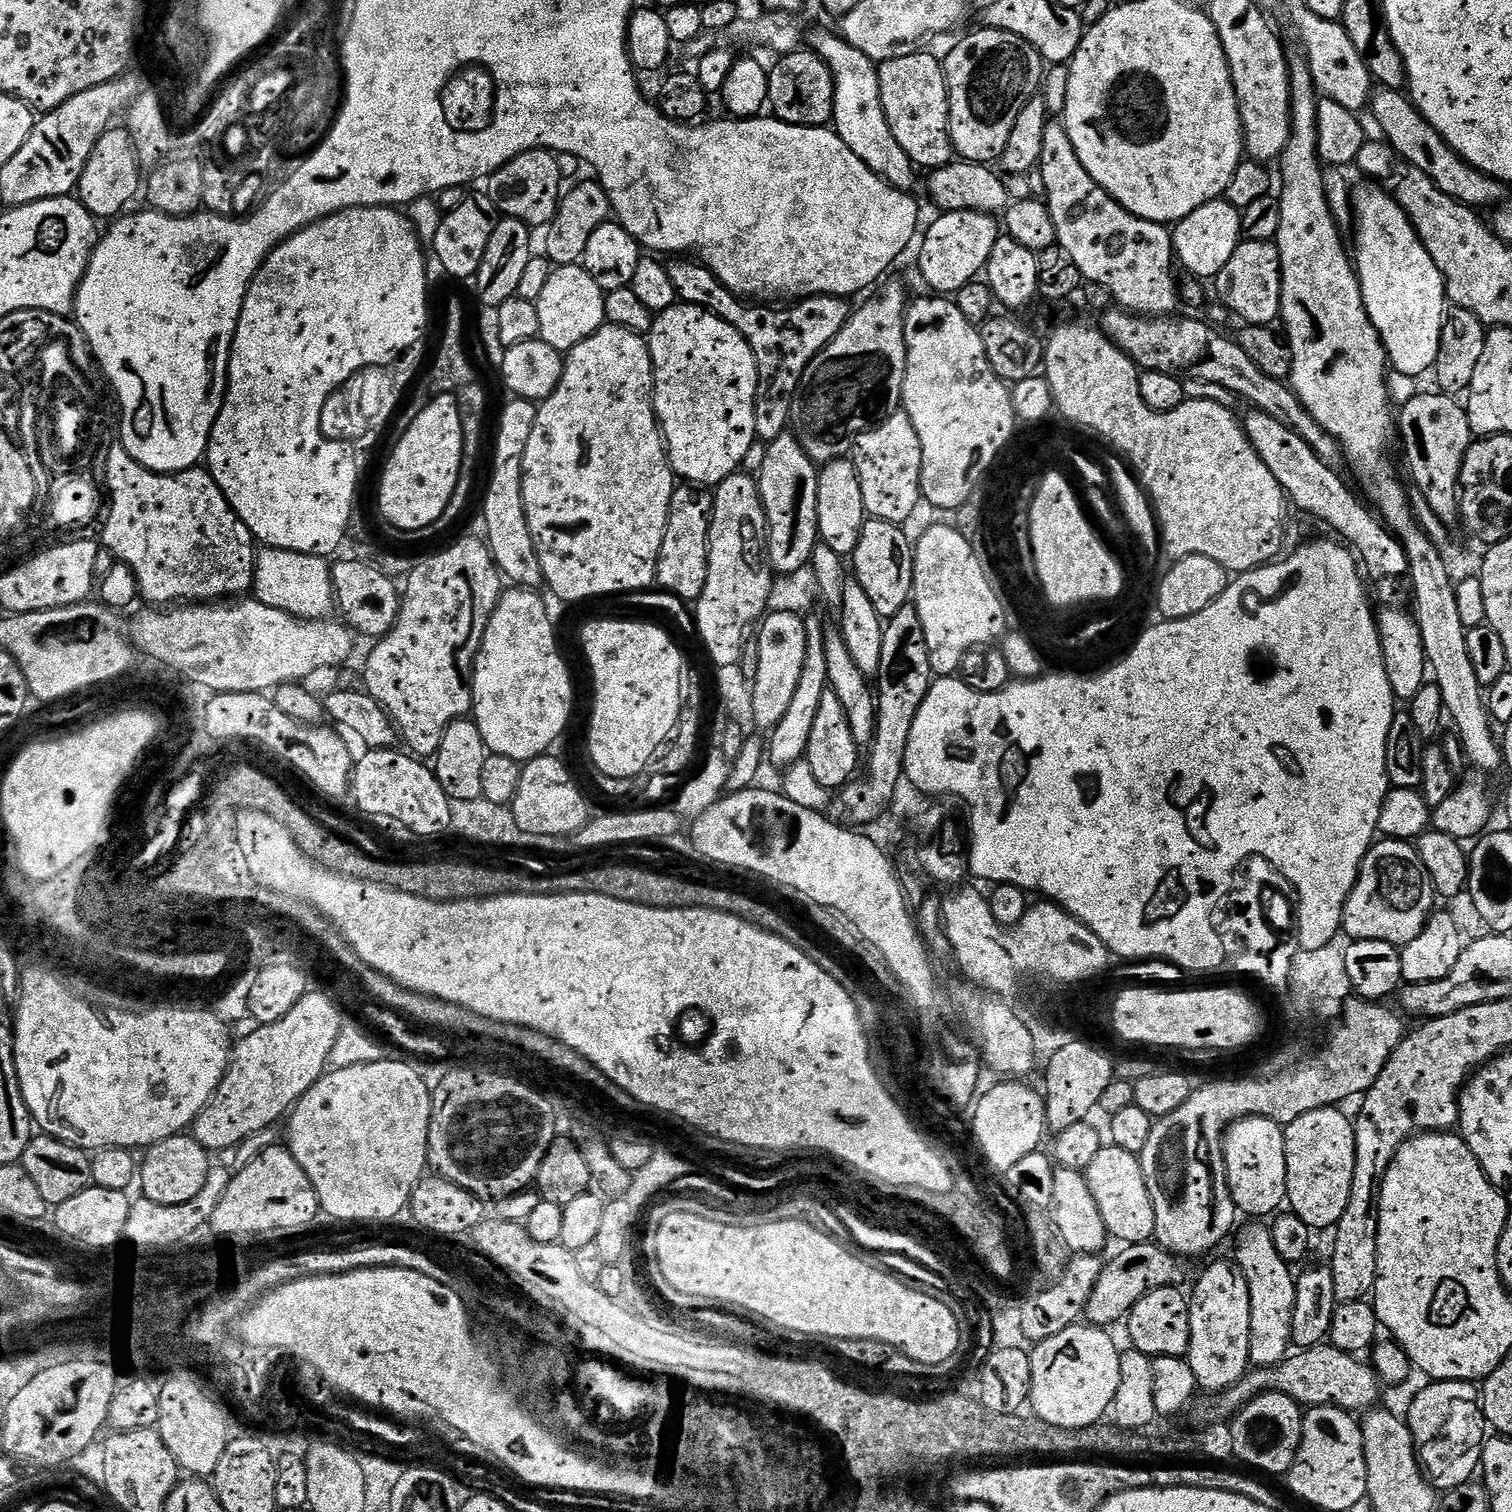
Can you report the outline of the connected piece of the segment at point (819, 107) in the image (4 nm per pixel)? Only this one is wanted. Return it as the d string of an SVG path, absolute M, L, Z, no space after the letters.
M797 50L781 55L768 74L768 103L773 117L794 126L822 128L832 124L834 110L834 78L811 50Z

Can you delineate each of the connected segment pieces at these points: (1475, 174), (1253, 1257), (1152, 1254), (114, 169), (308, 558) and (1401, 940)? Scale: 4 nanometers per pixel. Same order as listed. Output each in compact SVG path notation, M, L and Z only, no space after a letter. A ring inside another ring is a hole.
M1377 87L1370 101L1371 112L1380 127L1379 135L1396 151L1397 157L1407 167L1422 170L1422 174L1426 174L1426 178L1430 178L1430 182L1442 190L1442 194L1450 194L1450 198L1458 203L1477 210L1492 210L1505 203L1504 181L1495 180L1493 176L1467 164L1442 138L1442 134L1438 134L1438 130L1426 122L1424 115L1401 89Z
M1248 1222L1244 1229L1239 1229L1236 1240L1236 1256L1234 1262L1242 1270L1246 1278L1246 1286L1250 1286L1250 1346L1248 1347L1248 1359L1257 1368L1270 1368L1273 1364L1279 1364L1285 1356L1289 1355L1292 1344L1292 1311L1294 1310L1294 1298L1296 1297L1296 1276L1293 1269L1282 1259L1274 1248L1271 1238L1271 1227L1264 1228L1260 1222Z
M1155 1242L1130 1244L1119 1249L1121 1252L1112 1261L1105 1263L1100 1277L1084 1308L1083 1319L1093 1326L1109 1326L1127 1317L1128 1312L1150 1290L1183 1285L1184 1268L1179 1259Z
M109 127L108 131L102 134L102 138L98 138L82 170L78 185L80 204L86 206L91 216L101 221L111 221L119 217L127 209L124 207L135 198L136 191L139 188L141 191L142 188L142 165L136 155L136 147L132 145L132 139L128 137L127 131L123 127L116 127Z
M265 547L263 551L255 557L252 582L255 599L300 620L323 620L333 615L332 569L325 557L281 548Z
M1380 838L1366 854L1356 885L1344 904L1343 935L1349 941L1390 942L1396 948L1414 942L1434 911L1434 889L1426 866L1407 840Z

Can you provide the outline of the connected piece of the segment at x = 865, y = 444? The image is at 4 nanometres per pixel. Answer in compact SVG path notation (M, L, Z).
M898 410L876 427L861 432L854 440L854 463L862 482L865 513L874 520L907 525L916 507L922 504L922 442L918 442L914 422L903 410Z

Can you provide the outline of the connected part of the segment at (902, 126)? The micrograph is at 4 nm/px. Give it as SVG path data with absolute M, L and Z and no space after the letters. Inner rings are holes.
M921 50L909 56L883 61L879 70L882 106L890 122L890 130L894 138L898 138L898 146L906 150L913 165L920 170L931 170L953 163L952 139L948 133L948 87L943 63L939 59L935 60L928 50Z

